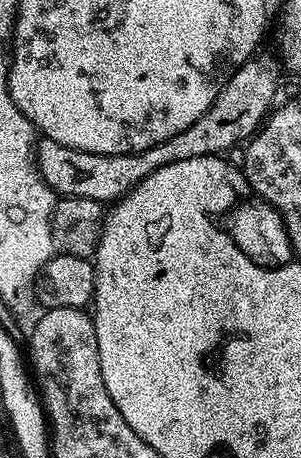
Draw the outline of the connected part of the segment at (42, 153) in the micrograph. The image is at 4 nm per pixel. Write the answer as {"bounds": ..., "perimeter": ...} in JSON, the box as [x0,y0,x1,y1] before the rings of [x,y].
{"bounds":[35,57,280,205],"perimeter":[[[260,57],[252,58],[229,77],[229,81],[217,93],[213,105],[189,129],[174,135],[169,141],[161,141],[156,147],[145,149],[141,153],[128,155],[102,155],[101,153],[81,153],[81,149],[69,149],[57,145],[57,141],[40,138],[35,149],[37,170],[52,191],[59,197],[85,197],[104,205],[110,205],[131,190],[149,173],[157,173],[173,161],[189,161],[189,157],[206,155],[222,156],[230,147],[246,144],[259,130],[272,110],[275,90],[279,87],[280,68],[266,63]]]}

